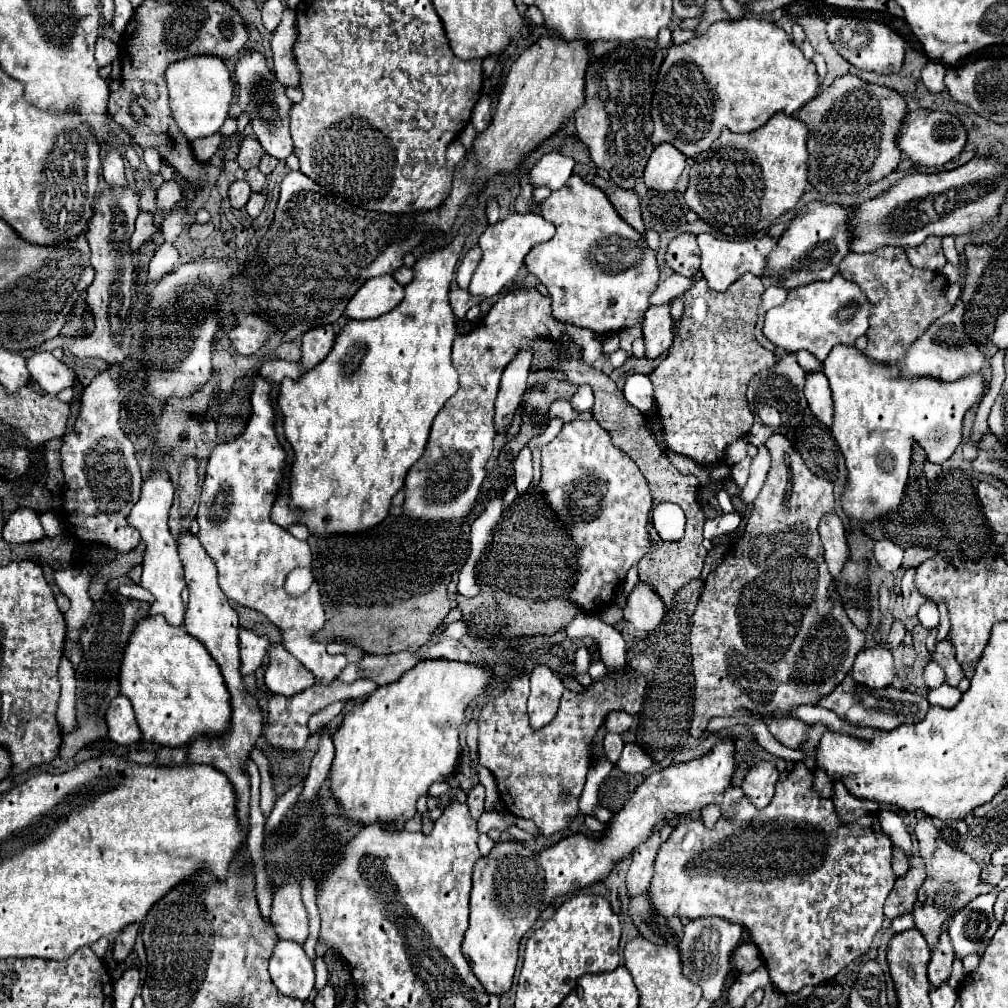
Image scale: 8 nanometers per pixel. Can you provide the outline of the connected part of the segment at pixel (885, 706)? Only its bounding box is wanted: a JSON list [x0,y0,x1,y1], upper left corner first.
[818,676,930,730]

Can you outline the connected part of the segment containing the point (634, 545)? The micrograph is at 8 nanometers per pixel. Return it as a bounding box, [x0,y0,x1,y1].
[542,420,652,612]

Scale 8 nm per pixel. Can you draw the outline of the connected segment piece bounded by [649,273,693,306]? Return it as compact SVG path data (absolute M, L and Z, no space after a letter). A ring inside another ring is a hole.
M672 274L664 282L661 282L656 292L650 297L649 306L669 302L673 297L684 295L693 285L691 278Z

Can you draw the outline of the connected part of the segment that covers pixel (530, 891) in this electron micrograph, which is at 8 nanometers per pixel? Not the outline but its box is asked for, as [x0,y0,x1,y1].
[462,736,736,994]

